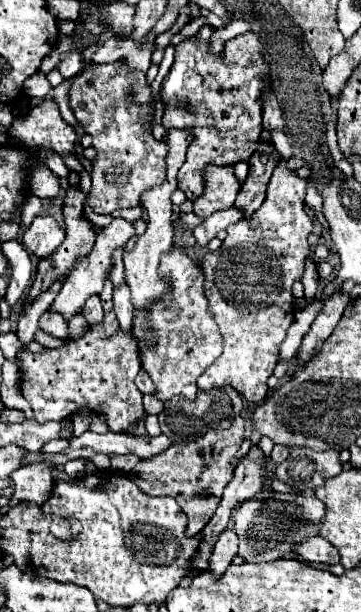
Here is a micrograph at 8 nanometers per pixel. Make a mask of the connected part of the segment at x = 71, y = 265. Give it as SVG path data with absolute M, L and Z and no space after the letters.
M71 187L71 189L65 193L63 207L65 207L65 225L67 225L65 235L67 235L67 237L65 237L63 245L61 245L51 257L39 261L39 269L37 269L35 281L33 281L33 285L31 285L29 293L27 293L27 299L25 299L23 307L31 305L31 301L33 301L39 293L47 291L55 281L67 277L67 275L71 273L71 269L75 269L75 261L79 261L79 257L83 257L85 253L91 253L91 245L95 245L95 233L91 231L89 223L81 217L81 215L83 215L83 201L85 201L85 197L83 197L83 193L81 193L79 189L73 189L73 187Z

